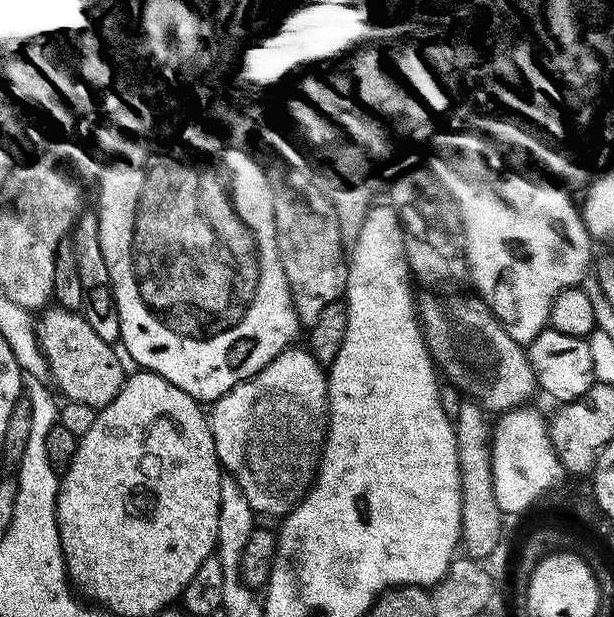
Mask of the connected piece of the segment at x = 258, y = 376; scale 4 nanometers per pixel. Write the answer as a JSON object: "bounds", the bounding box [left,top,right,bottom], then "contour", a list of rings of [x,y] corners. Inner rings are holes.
{"bounds":[208,348,330,516],"contour":[[[287,348],[283,350],[281,354],[277,354],[260,372],[256,372],[250,378],[246,378],[240,384],[236,384],[227,394],[217,398],[208,410],[210,431],[212,432],[212,440],[216,444],[218,463],[221,464],[223,471],[225,471],[229,477],[234,478],[236,484],[240,486],[240,492],[248,498],[248,504],[254,510],[255,515],[258,516],[262,516],[262,514],[278,514],[277,516],[285,516],[294,509],[294,506],[301,500],[302,495],[310,489],[313,483],[314,475],[318,468],[318,459],[322,456],[322,445],[326,442],[326,428],[330,412],[328,388],[326,387],[328,381],[327,371],[310,355],[309,349],[294,349],[295,348]]]}

